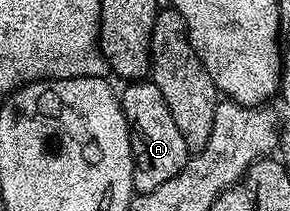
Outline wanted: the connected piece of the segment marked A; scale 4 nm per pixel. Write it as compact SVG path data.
M130 80L123 86L126 87L120 90L120 101L130 129L134 157L134 188L138 194L147 194L181 172L188 151L176 128L176 120L172 120L172 112L168 112L168 104L164 104L160 88L156 88L152 80Z

